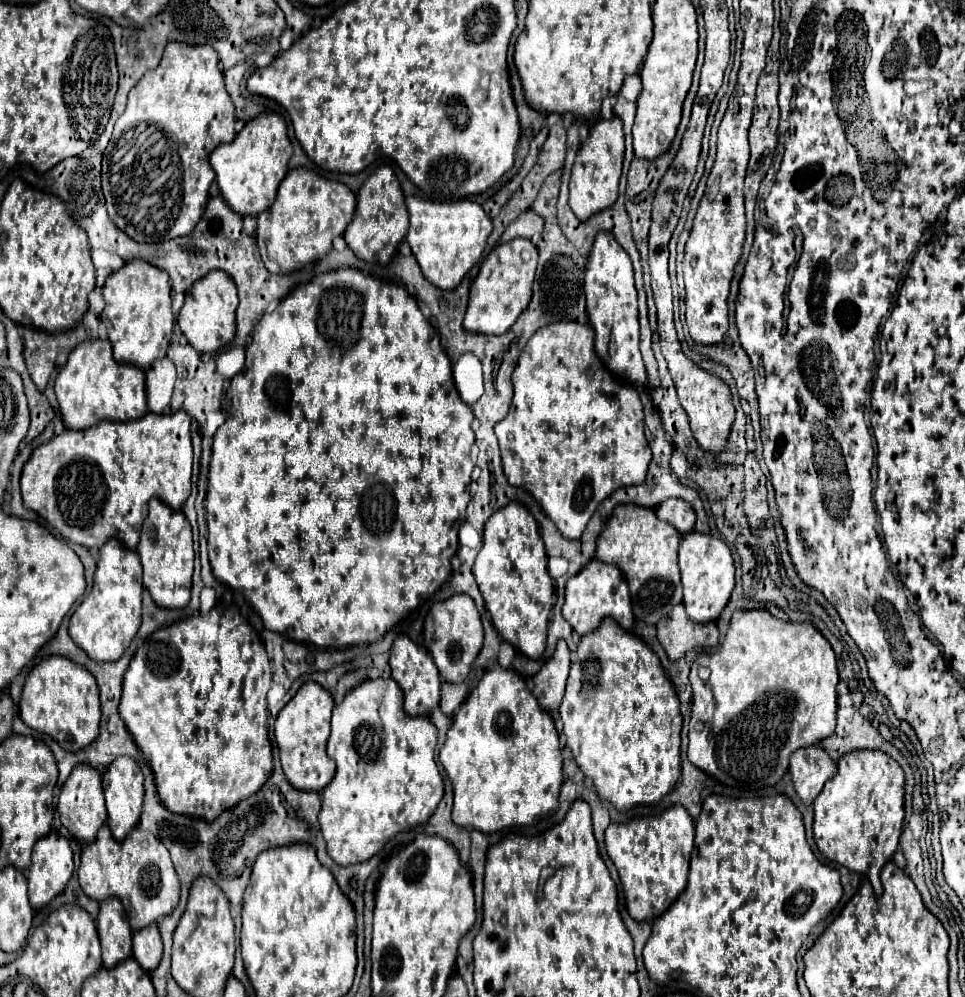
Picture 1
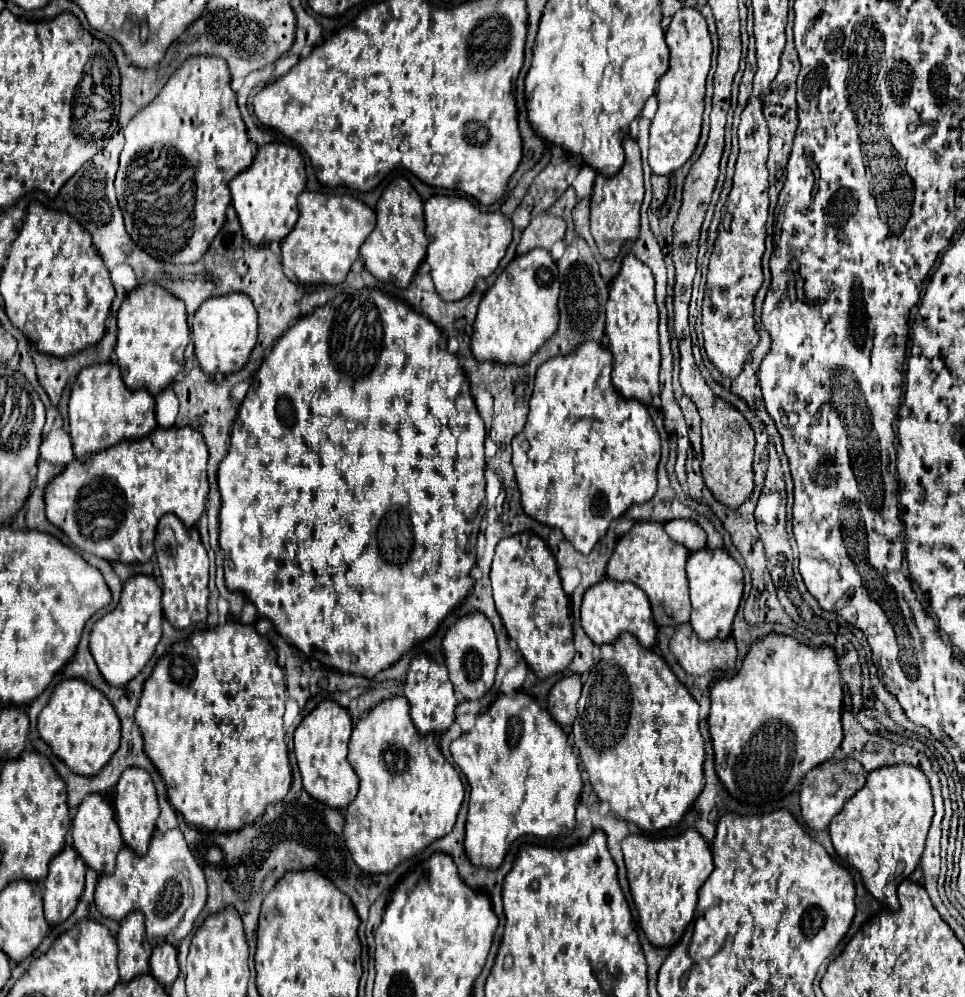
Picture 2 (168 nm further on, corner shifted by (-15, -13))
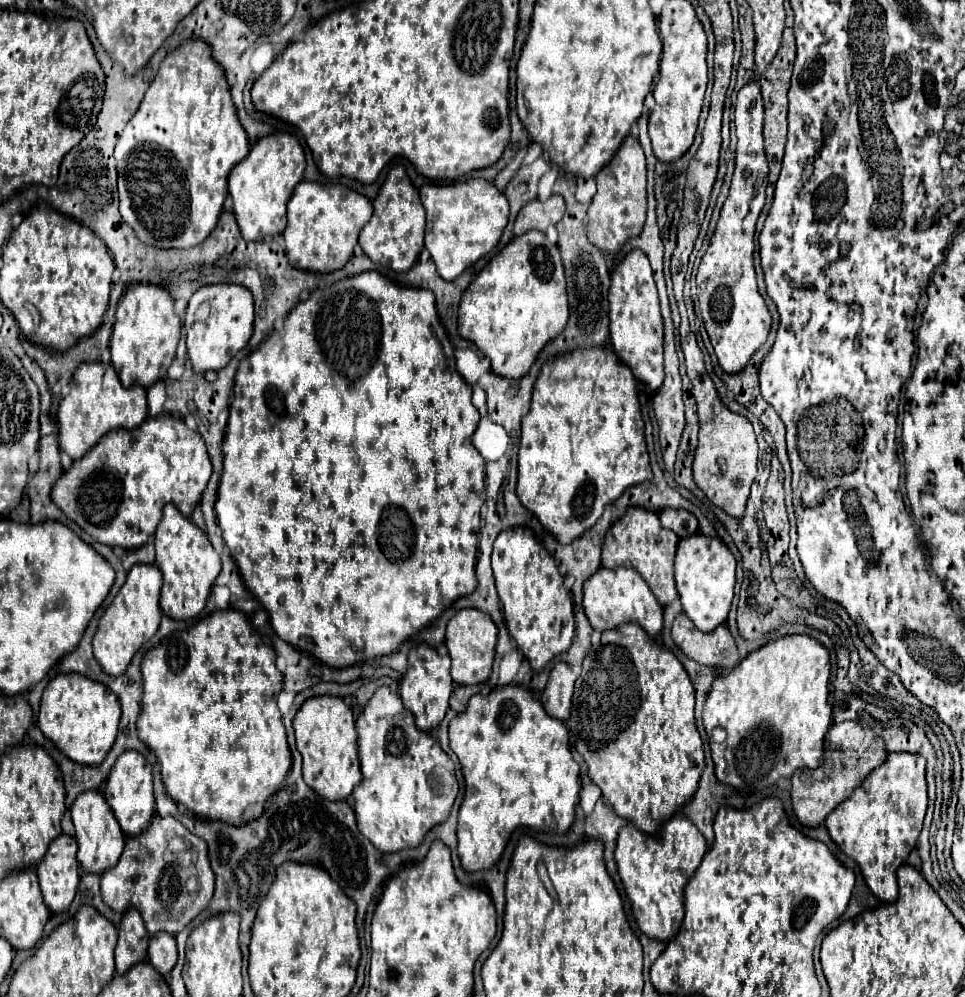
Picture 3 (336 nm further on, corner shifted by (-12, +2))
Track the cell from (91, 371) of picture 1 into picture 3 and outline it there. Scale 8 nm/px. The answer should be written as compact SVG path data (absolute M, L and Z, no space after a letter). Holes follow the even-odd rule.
M91 362L81 364L71 380L69 394L61 400L55 422L59 448L71 456L71 460L81 460L107 432L115 428L137 428L147 418L145 388L133 384L123 388L113 366Z

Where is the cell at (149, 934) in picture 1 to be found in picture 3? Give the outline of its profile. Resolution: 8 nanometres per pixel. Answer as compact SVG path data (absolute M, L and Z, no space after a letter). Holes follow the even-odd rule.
M159 932L149 942L149 962L157 968L159 974L169 974L177 962L177 944L175 936L167 932Z

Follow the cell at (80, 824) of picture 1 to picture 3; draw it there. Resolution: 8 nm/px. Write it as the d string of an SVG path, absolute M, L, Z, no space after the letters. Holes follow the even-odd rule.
M89 790L89 792L83 792L81 796L77 796L77 800L71 806L71 818L73 818L75 830L77 830L75 832L75 838L79 844L77 860L83 868L83 872L103 874L105 870L113 868L119 862L119 856L123 852L125 834L121 832L117 818L113 816L109 804L105 804L105 798L101 796L101 792Z

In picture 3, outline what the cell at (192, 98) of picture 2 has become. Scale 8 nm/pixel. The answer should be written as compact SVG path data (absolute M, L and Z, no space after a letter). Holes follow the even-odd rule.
M189 40L167 56L135 116L125 126L115 160L119 172L121 216L135 230L141 242L157 248L189 248L203 242L215 228L227 198L229 170L249 154L247 132L243 130L225 72L209 56L203 40Z

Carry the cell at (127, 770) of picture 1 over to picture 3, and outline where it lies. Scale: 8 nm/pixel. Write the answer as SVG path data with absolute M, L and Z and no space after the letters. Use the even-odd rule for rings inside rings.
M129 750L129 752L123 752L107 782L105 782L105 790L103 790L103 796L107 800L107 804L111 806L115 818L119 820L121 824L121 830L125 832L125 836L137 836L141 834L149 822L153 820L155 816L155 798L153 798L153 778L151 778L151 764L135 750Z

